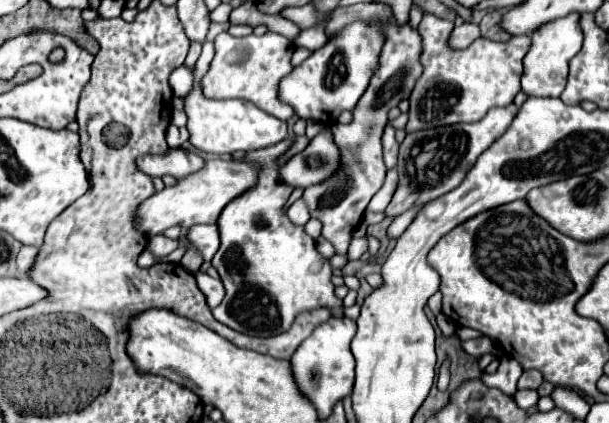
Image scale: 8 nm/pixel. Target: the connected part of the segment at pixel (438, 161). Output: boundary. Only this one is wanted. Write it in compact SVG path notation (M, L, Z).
M509 105L501 109L491 109L481 121L475 123L459 123L459 125L447 125L439 129L423 129L423 131L407 133L407 137L401 143L399 159L397 159L399 183L391 203L385 209L385 217L397 217L411 207L425 205L441 197L443 193L455 189L465 179L467 171L475 165L477 157L507 131L515 115L517 115L517 107Z

